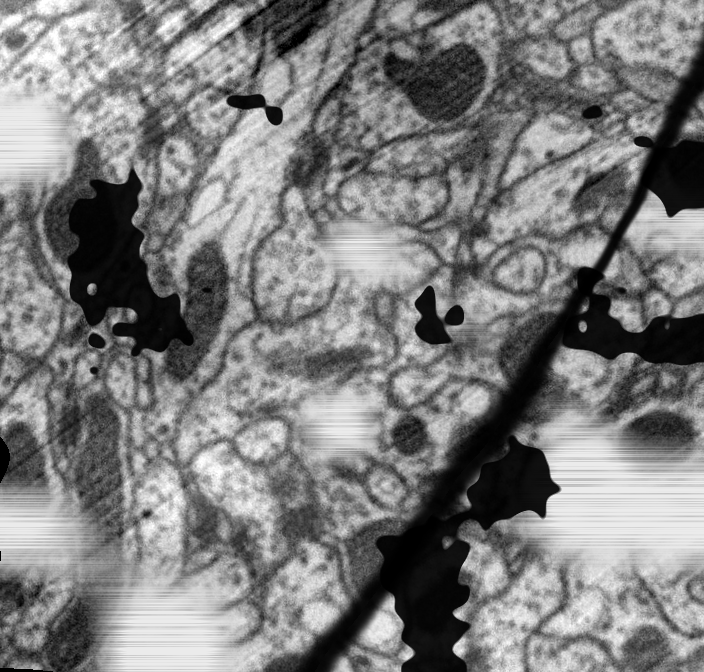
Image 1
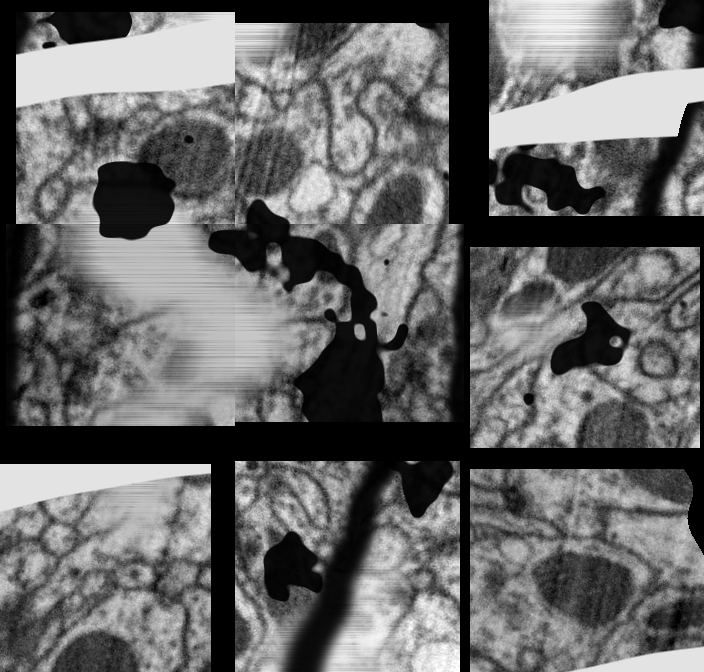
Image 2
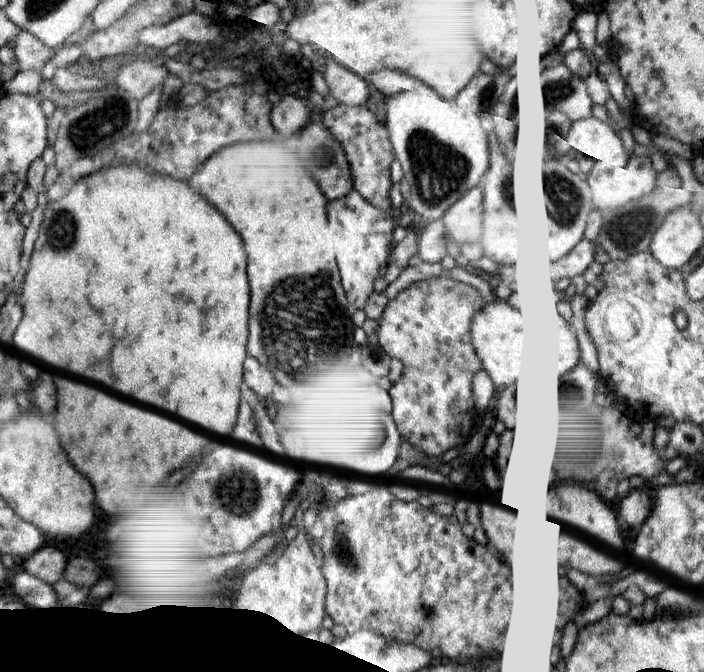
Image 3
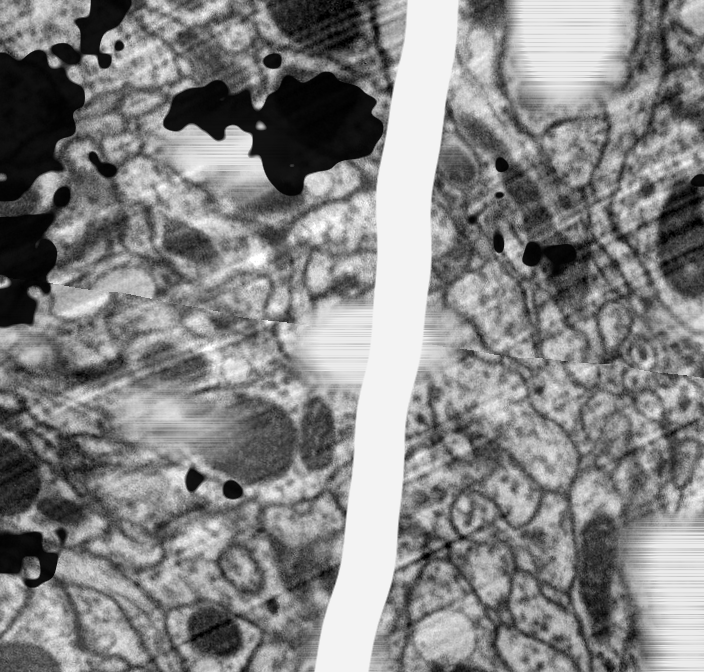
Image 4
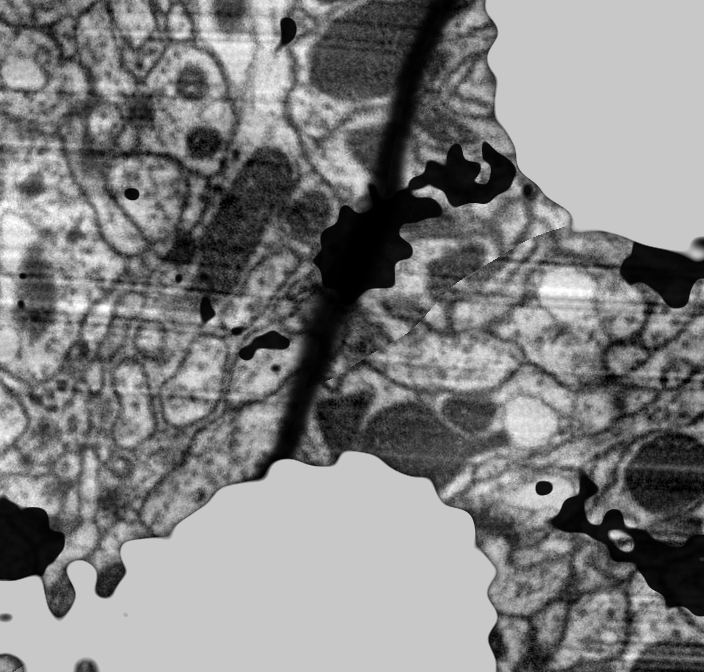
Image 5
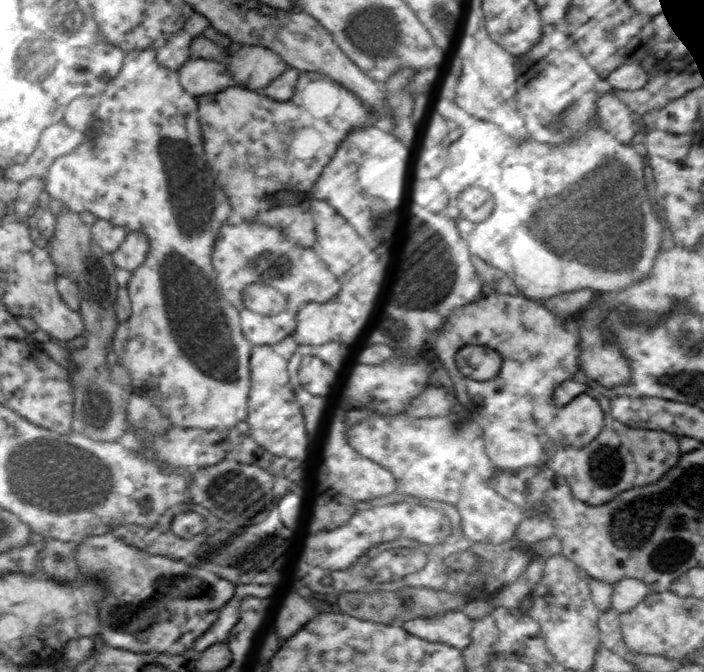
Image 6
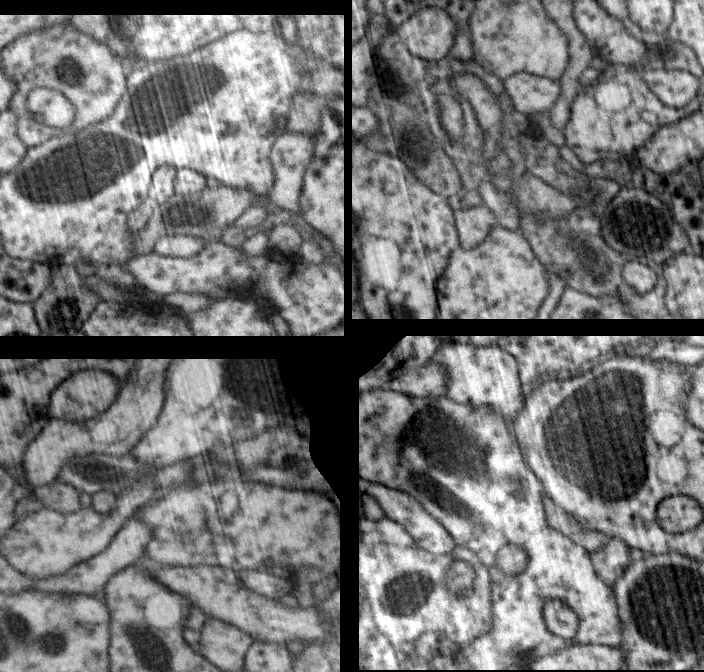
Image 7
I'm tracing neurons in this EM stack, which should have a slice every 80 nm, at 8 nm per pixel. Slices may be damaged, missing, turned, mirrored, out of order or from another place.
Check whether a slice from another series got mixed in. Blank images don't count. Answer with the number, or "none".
3

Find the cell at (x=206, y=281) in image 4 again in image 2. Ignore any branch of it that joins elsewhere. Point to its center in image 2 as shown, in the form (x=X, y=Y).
(x=561, y=596)

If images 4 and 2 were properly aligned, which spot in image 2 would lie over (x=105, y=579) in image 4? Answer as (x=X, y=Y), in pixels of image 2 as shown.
(x=511, y=364)

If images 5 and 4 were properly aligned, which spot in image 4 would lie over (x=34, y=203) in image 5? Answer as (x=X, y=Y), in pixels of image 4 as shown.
(x=682, y=152)

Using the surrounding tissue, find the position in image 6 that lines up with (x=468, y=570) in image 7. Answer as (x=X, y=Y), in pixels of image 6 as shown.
(x=581, y=401)

